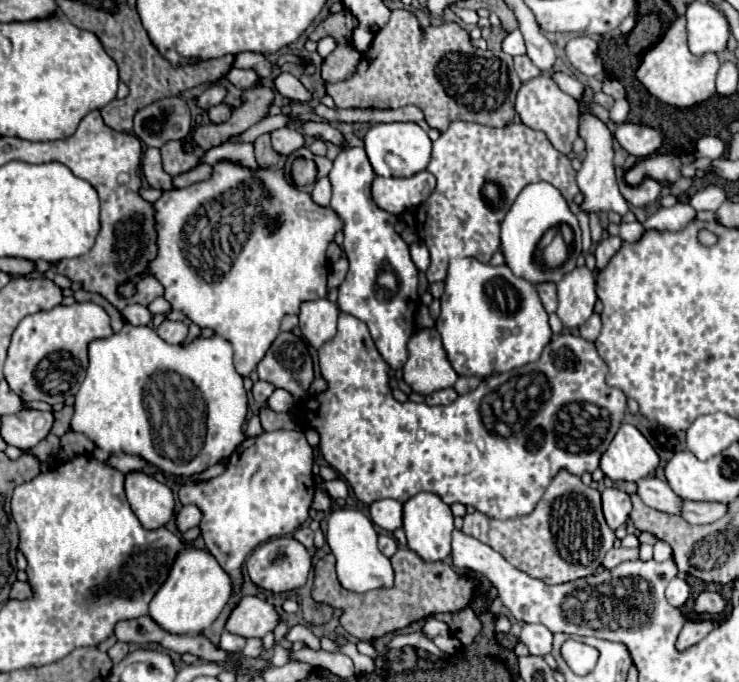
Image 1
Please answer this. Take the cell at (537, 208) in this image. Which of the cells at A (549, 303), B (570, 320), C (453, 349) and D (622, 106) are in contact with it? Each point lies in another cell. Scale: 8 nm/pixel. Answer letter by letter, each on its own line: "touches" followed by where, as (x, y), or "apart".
A: touches (545, 282)
B: touches (566, 273)
C: touches (518, 275)
D: apart

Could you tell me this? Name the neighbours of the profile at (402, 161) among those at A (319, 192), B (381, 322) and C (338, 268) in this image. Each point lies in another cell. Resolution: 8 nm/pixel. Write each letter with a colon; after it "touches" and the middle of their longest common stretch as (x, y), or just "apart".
A: apart
B: touches (369, 161)
C: apart

